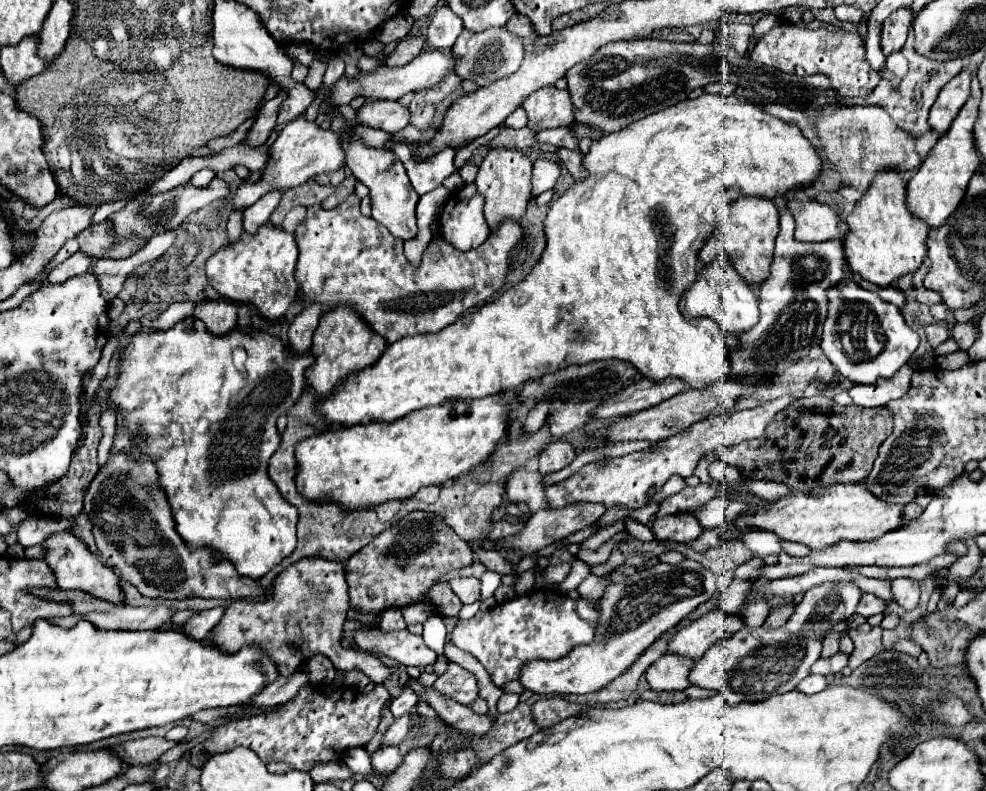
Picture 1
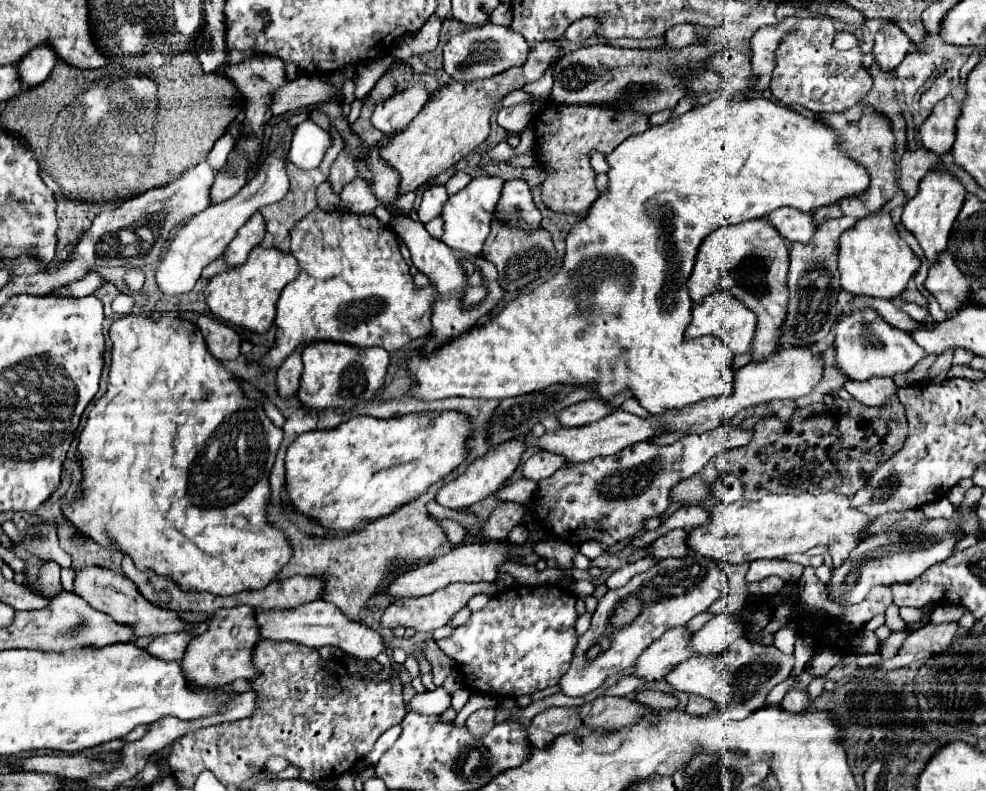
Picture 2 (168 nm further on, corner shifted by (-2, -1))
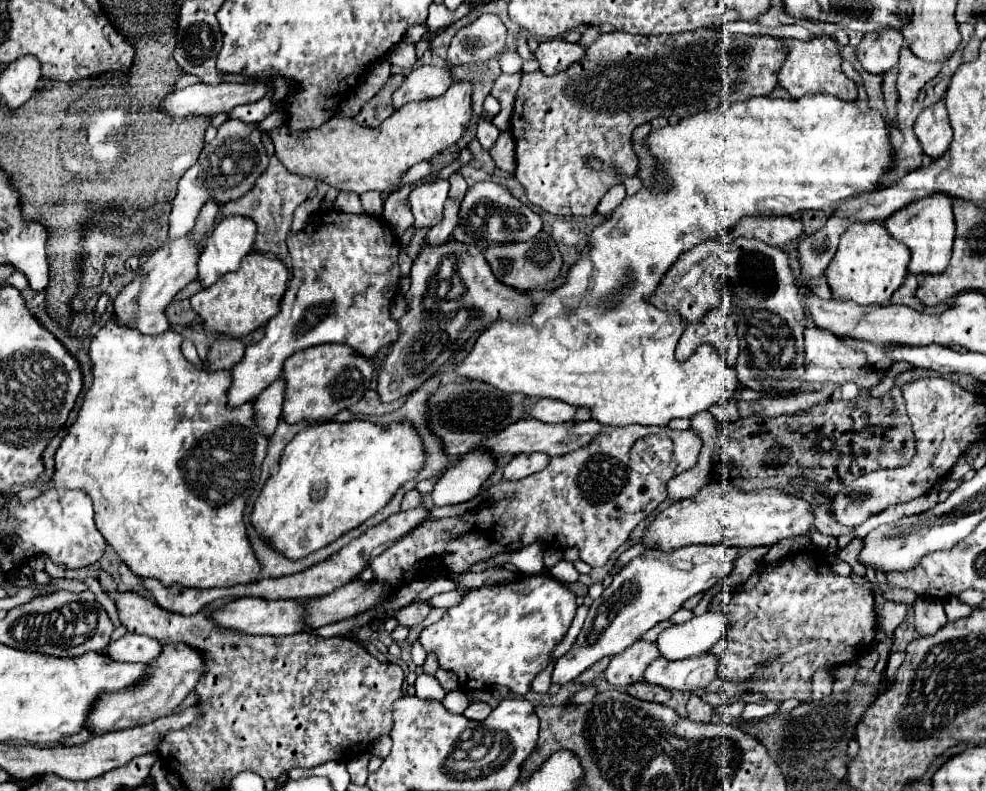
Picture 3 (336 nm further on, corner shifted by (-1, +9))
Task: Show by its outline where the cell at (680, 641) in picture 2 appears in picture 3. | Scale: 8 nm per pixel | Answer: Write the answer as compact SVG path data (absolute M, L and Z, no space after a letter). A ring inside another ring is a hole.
M635 641L625 651L611 657L611 663L603 671L605 679L615 687L633 685L633 683L641 681L645 667L657 657L661 657L657 651L657 643Z

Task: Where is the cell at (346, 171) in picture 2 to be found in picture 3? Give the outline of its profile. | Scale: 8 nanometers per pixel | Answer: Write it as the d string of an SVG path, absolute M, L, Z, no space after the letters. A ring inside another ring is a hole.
M393 75L389 77L389 81L383 85L383 89L355 115L355 121L359 125L367 125L367 127L377 127L381 125L387 117L391 117L395 113L393 109L393 101L391 95L393 91L397 91L403 83L403 75Z

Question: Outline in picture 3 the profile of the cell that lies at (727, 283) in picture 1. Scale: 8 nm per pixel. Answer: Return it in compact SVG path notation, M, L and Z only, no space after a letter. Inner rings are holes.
M711 309L699 325L685 327L677 345L677 359L687 361L699 345L713 345L723 357L725 365L731 369L735 367L735 359L739 355L735 323L729 321L719 309Z

